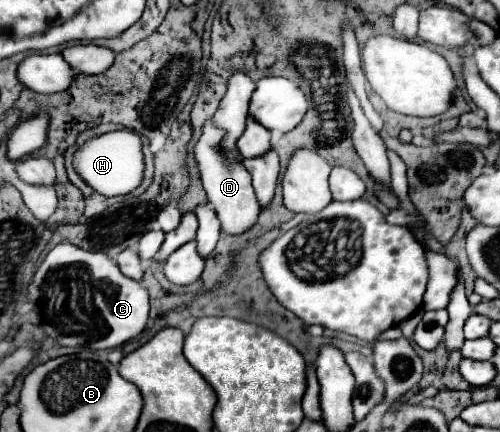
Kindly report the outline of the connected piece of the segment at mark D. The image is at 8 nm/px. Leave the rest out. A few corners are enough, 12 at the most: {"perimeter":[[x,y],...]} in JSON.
{"perimeter":[[204,122],[194,146],[204,190],[228,234],[256,222],[260,204],[244,164]]}

